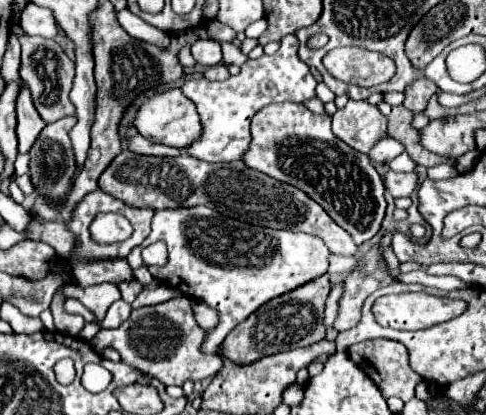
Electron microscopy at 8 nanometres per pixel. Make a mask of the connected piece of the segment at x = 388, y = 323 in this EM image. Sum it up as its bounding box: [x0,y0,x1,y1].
[373,293,467,331]

